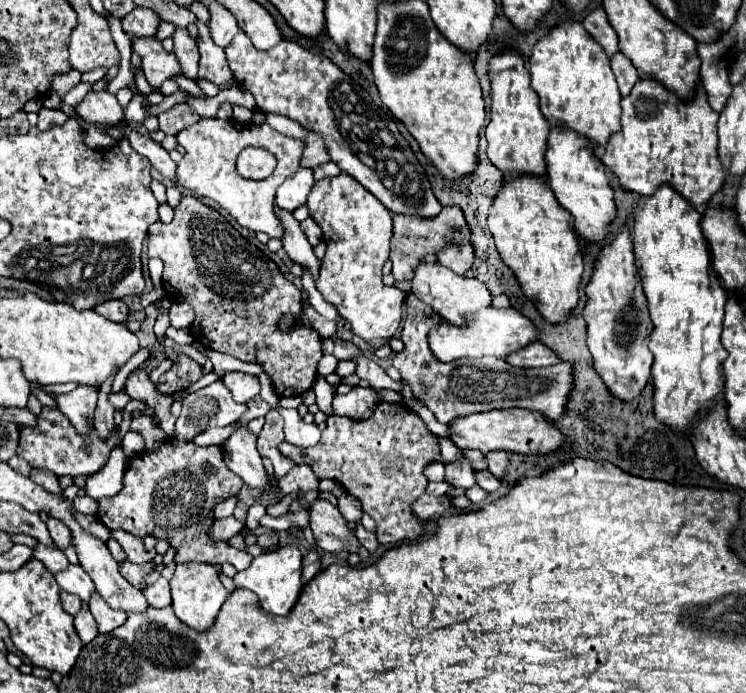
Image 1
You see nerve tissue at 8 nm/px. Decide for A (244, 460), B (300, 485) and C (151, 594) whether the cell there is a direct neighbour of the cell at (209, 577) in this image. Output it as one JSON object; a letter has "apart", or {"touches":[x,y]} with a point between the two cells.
{"A":"apart","B":"apart","C":{"touches":[170,592]}}

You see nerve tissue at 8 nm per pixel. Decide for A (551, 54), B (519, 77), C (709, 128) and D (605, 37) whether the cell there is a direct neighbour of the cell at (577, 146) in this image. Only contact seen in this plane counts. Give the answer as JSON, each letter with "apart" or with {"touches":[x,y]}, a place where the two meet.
{"A":{"touches":[575,132]},"B":{"touches":[545,151]},"C":{"touches":[606,167]},"D":"apart"}

